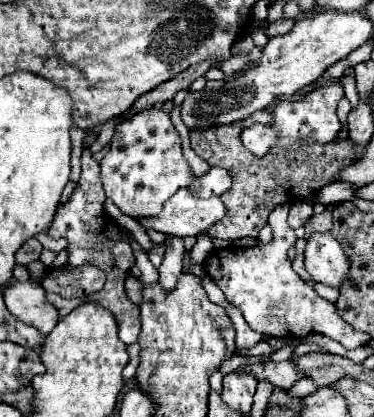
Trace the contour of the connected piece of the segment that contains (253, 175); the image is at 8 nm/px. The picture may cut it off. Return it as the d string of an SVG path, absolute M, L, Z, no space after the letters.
M255 111L249 119L223 125L223 127L213 127L205 131L193 131L191 135L191 147L193 151L205 159L209 165L223 167L231 173L233 177L233 187L221 195L223 205L227 207L225 217L217 221L215 225L209 227L209 235L217 239L243 239L243 237L253 237L257 239L259 231L267 225L269 213L281 205L293 205L299 201L307 201L319 193L321 187L339 181L339 171L349 167L357 159L357 147L353 145L351 139L335 139L329 145L305 145L305 149L279 149L275 151L275 157L255 157L251 151L247 151L239 139L241 131L253 123L265 123L273 121L271 111Z

